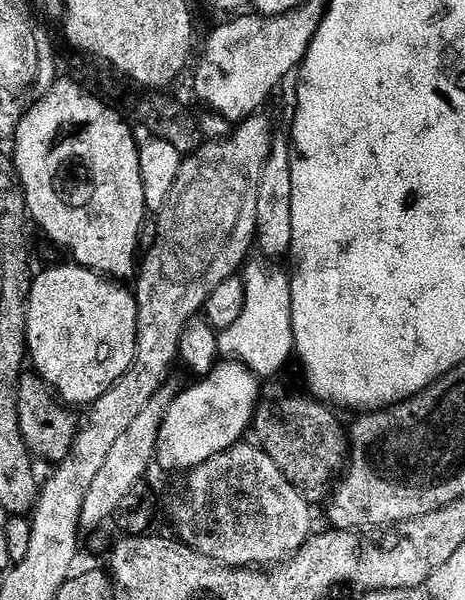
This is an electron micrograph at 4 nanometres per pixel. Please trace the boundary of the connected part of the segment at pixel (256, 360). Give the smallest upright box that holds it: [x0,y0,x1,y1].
[218,295,295,377]

